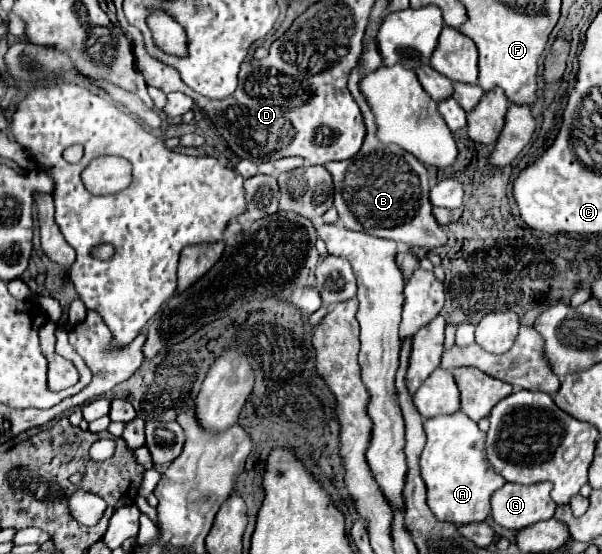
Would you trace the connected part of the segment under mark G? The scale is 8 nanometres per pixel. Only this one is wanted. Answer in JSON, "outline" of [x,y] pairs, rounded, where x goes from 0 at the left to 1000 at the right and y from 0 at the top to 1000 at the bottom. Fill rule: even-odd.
{"outline":[[[841,872],[817,894],[817,933],[831,951],[847,958],[860,958],[900,937],[917,937],[924,908],[914,886],[914,872]]]}

